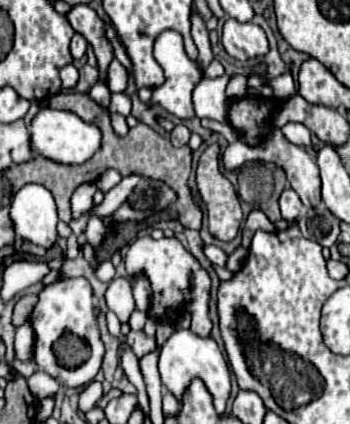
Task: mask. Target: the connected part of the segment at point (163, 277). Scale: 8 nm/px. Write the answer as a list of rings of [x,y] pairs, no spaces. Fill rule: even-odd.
[[[139,237],[135,243],[129,247],[125,255],[125,267],[129,275],[137,275],[141,271],[147,271],[147,277],[153,287],[153,299],[151,299],[151,315],[153,317],[167,317],[175,319],[181,311],[191,313],[191,331],[209,337],[211,333],[211,319],[209,319],[209,289],[211,281],[207,271],[203,271],[197,263],[197,259],[175,239],[151,239],[151,237]],[[193,283],[193,289],[189,291],[187,285]]]

